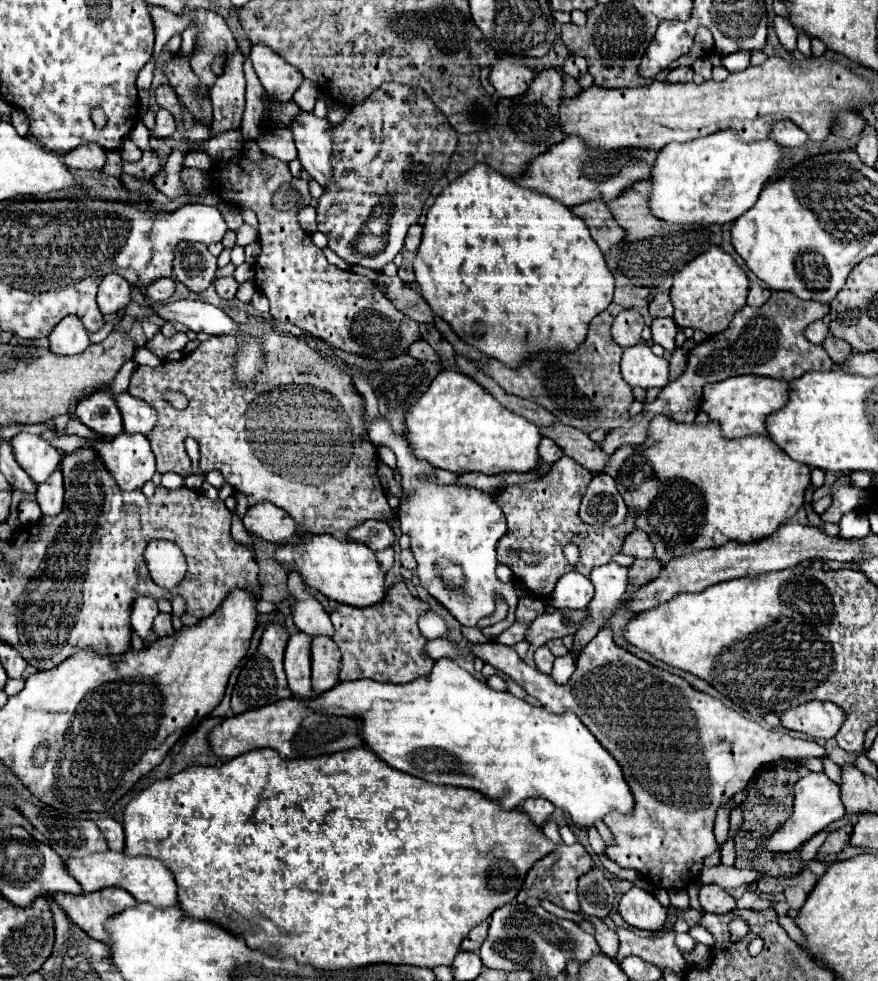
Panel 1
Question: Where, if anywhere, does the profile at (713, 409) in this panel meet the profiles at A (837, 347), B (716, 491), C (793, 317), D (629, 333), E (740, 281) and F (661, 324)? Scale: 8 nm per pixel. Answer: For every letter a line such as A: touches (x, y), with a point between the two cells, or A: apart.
A: apart
B: touches (734, 437)
C: touches (736, 376)
D: apart
E: apart
F: apart

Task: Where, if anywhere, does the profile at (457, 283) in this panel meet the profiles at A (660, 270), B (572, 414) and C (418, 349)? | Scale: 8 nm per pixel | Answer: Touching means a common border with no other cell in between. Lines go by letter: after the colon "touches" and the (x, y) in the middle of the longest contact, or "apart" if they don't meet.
A: touches (611, 276)
B: touches (549, 348)
C: apart

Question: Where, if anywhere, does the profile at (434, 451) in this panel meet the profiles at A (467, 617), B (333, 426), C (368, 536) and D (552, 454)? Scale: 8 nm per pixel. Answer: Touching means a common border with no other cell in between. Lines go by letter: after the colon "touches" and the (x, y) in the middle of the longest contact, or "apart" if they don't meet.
A: touches (415, 452)
B: apart
C: apart
D: touches (538, 449)

